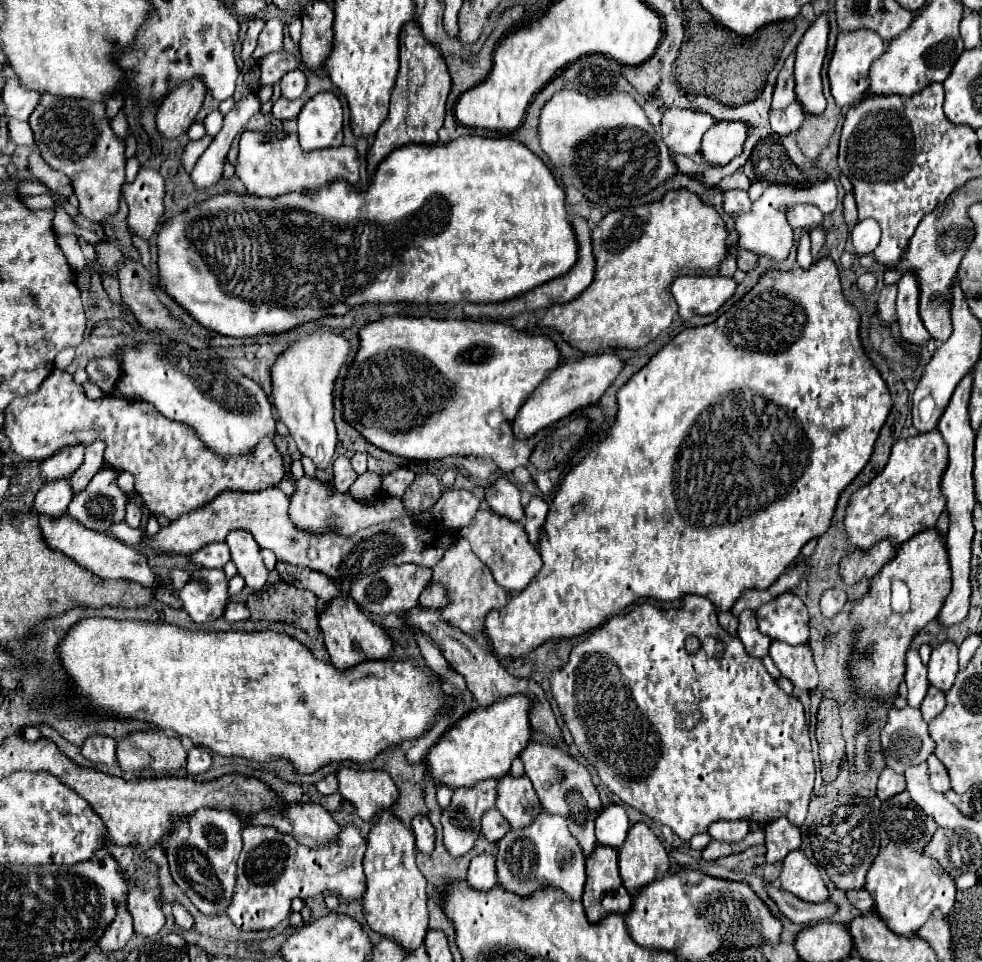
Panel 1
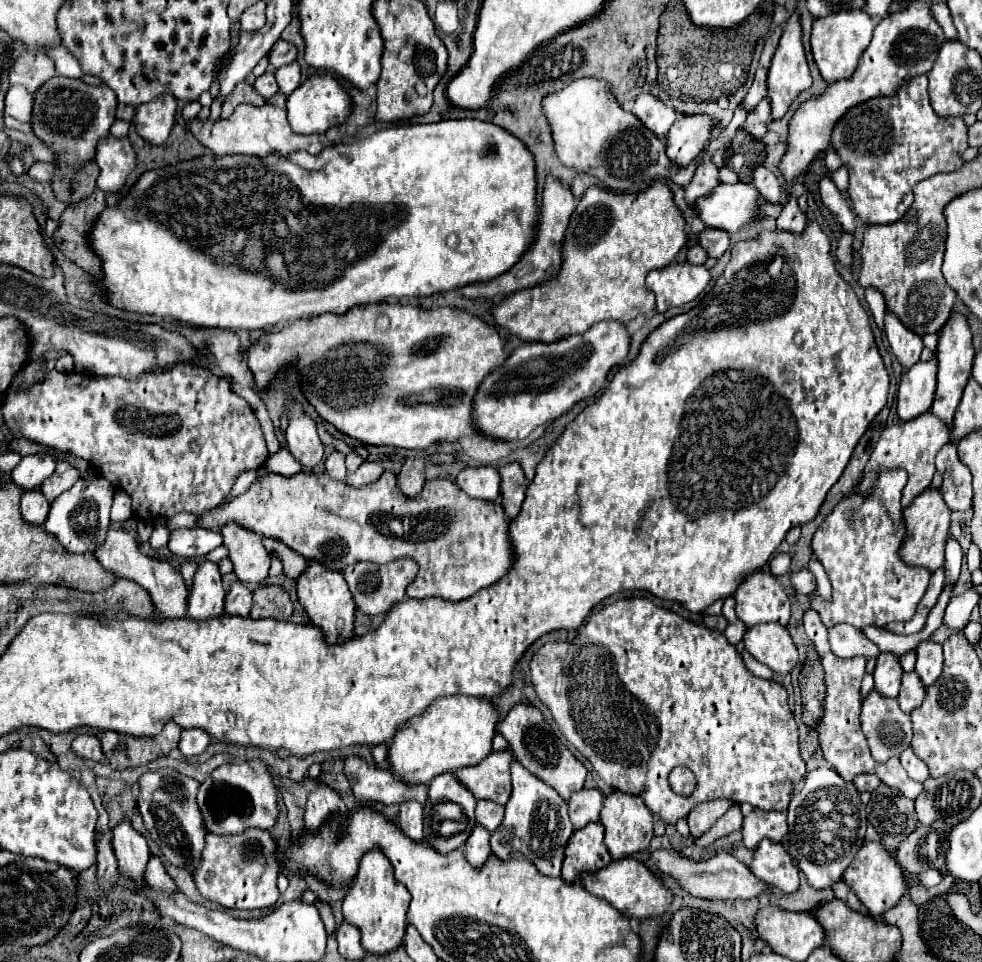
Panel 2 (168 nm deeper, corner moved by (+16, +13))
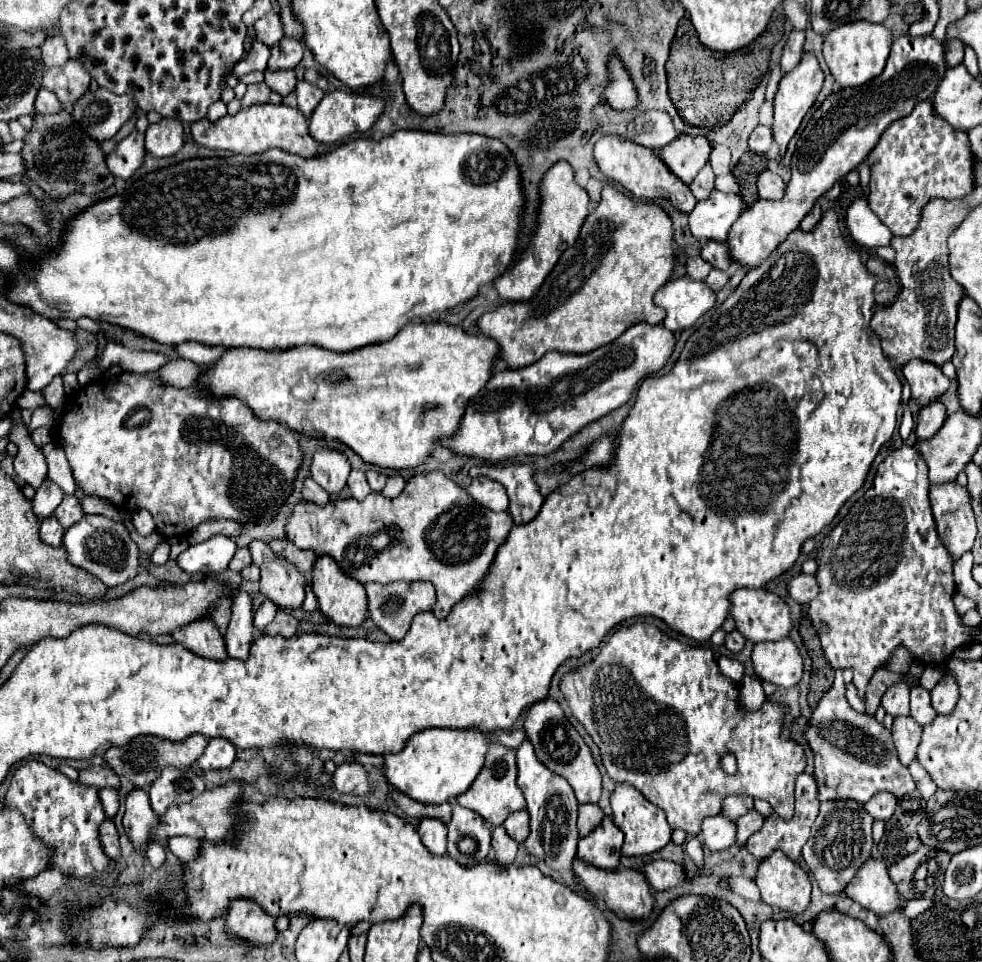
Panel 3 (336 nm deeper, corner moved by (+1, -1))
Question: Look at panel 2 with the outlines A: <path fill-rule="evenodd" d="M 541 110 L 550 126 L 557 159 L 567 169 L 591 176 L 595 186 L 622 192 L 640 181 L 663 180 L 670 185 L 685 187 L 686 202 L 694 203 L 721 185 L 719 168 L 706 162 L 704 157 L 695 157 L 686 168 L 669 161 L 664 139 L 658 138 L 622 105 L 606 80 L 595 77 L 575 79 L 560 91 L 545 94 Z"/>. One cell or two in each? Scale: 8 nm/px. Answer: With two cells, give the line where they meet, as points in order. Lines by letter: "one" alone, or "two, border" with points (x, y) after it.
A: two, border (705, 162), (695, 169), (692, 178), (685, 188)

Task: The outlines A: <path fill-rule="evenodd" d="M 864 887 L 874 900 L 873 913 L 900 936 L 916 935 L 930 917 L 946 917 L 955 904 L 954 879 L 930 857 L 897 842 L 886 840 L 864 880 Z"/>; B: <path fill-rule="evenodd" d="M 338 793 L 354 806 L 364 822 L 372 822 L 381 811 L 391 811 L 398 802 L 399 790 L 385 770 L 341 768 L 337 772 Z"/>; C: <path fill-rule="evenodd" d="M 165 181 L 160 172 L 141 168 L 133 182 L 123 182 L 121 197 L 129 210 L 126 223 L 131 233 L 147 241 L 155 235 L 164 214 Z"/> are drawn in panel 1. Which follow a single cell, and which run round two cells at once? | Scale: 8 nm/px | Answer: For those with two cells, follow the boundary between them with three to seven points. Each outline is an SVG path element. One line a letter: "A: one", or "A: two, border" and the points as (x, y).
A: one
B: one
C: one

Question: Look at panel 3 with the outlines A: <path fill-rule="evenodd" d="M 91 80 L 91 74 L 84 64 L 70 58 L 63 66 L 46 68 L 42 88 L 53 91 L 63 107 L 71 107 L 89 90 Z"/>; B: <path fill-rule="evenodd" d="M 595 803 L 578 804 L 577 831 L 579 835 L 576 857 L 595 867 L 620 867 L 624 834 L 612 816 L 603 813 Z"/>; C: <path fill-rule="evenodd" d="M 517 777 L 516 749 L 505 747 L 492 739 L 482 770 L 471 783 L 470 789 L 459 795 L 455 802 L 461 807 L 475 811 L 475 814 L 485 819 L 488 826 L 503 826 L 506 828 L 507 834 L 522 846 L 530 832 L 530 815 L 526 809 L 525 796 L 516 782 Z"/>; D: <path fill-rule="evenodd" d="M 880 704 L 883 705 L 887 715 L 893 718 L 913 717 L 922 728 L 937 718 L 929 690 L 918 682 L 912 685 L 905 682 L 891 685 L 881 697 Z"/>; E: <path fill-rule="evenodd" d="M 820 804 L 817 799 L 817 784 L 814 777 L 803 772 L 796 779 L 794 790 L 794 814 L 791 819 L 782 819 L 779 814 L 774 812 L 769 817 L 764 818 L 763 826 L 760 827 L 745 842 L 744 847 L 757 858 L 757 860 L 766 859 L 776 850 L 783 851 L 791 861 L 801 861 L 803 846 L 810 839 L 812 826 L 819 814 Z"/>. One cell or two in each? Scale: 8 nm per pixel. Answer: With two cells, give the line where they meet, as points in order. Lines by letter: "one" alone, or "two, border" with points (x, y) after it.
A: one
B: two, border (605, 816), (588, 834), (579, 838)
C: two, border (525, 809), (523, 808), (510, 814), (502, 822), (502, 825)
D: two, border (910, 685), (909, 700), (910, 715)
E: one

